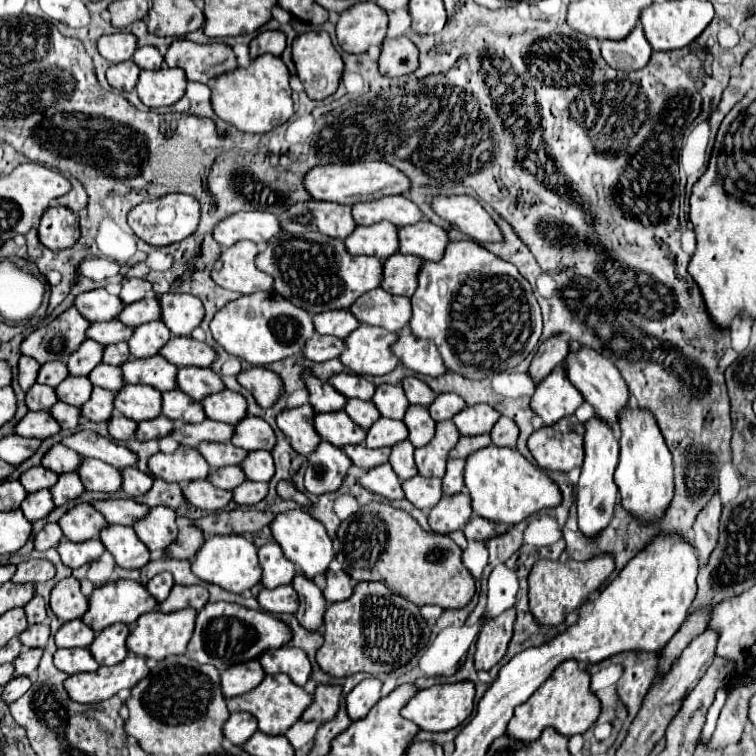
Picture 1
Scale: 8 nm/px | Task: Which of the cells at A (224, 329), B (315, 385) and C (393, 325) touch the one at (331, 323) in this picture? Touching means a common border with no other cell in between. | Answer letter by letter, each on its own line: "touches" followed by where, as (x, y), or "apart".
A: touches (313, 325)
B: apart
C: touches (353, 316)

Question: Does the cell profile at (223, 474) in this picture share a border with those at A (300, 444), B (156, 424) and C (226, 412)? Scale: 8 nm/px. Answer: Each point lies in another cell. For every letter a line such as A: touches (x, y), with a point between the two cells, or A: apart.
A: apart
B: apart
C: apart

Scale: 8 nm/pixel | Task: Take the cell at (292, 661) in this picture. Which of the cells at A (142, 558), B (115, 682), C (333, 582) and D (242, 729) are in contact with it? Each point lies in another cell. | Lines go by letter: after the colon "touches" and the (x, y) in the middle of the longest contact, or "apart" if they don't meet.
A: apart
B: apart
C: apart
D: apart

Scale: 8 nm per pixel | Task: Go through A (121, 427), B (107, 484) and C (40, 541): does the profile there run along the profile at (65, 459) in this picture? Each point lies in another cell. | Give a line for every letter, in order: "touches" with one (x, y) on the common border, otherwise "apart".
A: apart
B: touches (78, 465)
C: apart

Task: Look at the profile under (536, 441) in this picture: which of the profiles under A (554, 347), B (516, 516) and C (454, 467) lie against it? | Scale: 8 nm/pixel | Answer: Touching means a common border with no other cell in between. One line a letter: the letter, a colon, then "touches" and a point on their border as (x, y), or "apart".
A: apart
B: touches (541, 468)
C: apart

